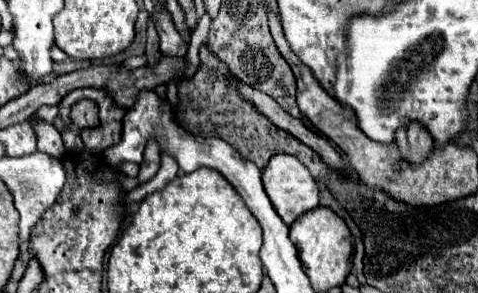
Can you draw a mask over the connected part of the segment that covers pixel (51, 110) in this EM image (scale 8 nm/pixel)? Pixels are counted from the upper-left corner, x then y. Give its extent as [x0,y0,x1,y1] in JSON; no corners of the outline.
[32,106,58,122]

